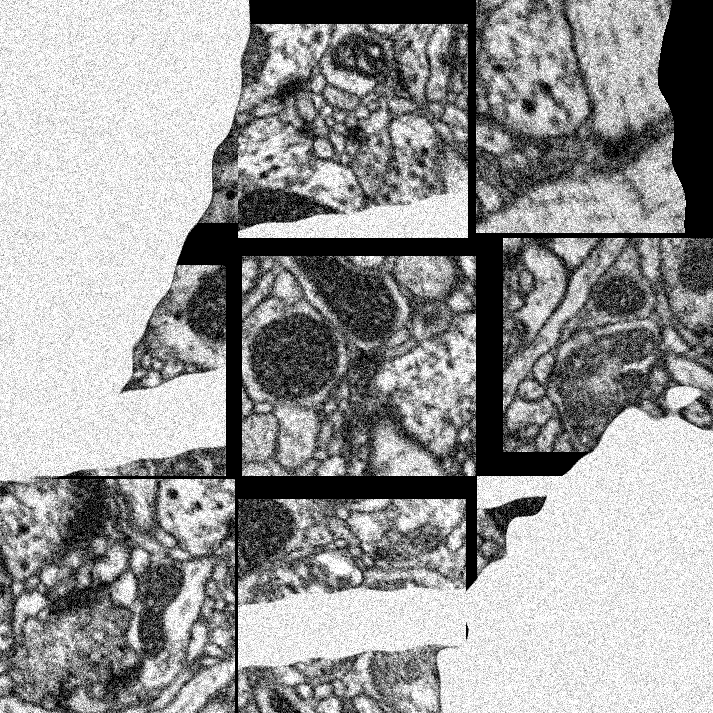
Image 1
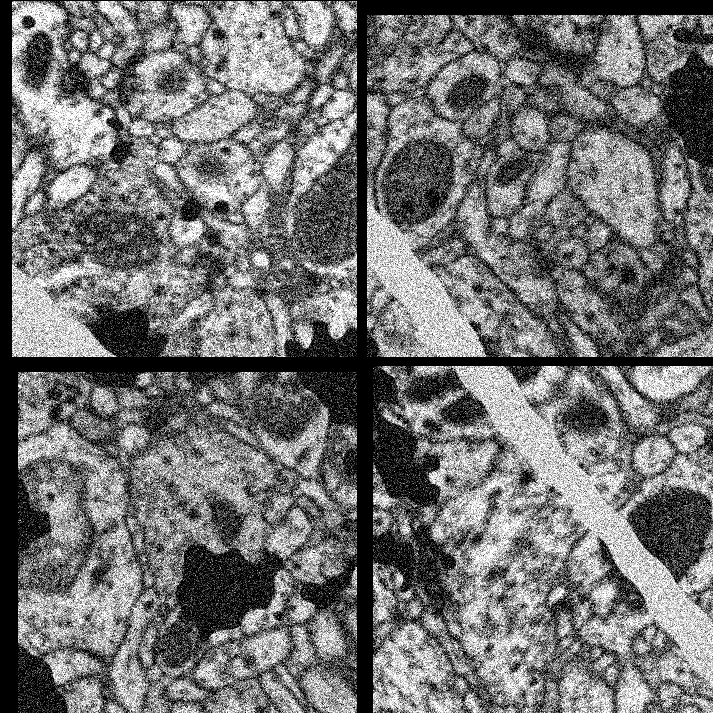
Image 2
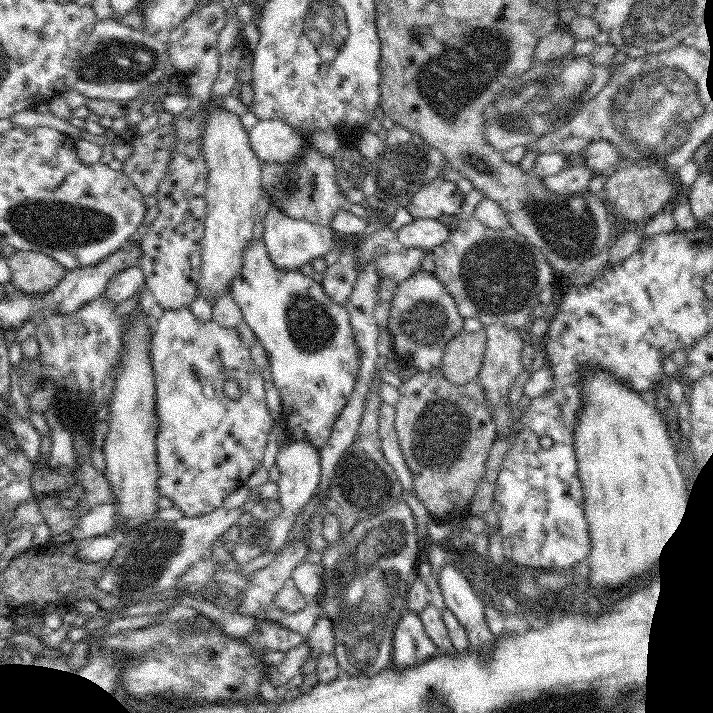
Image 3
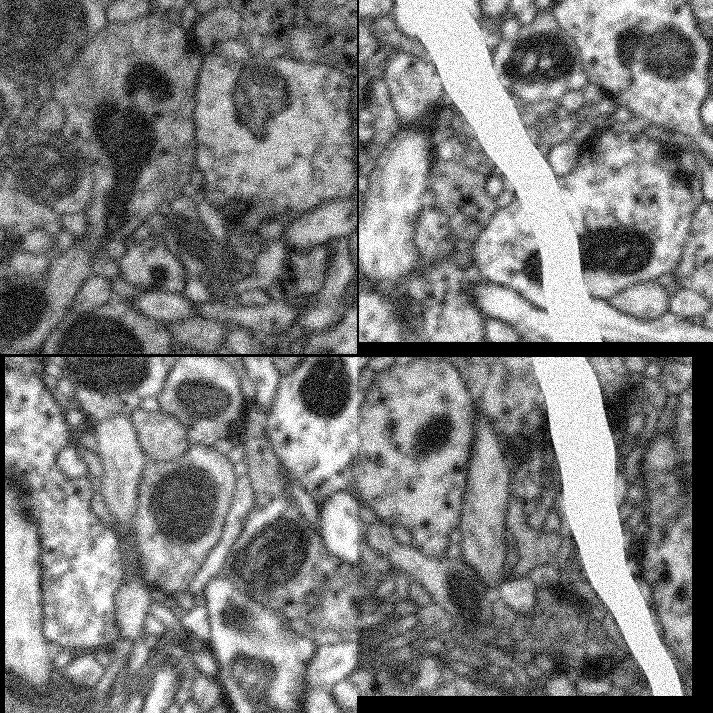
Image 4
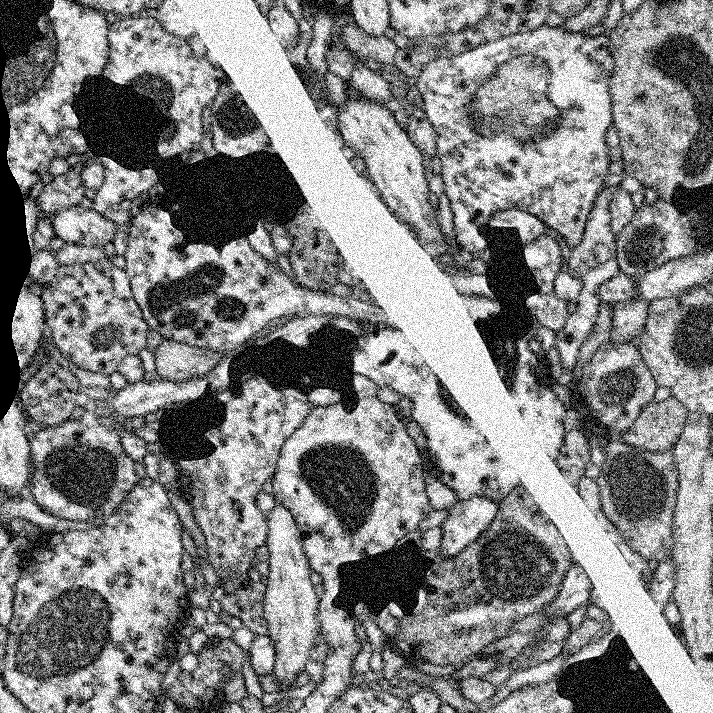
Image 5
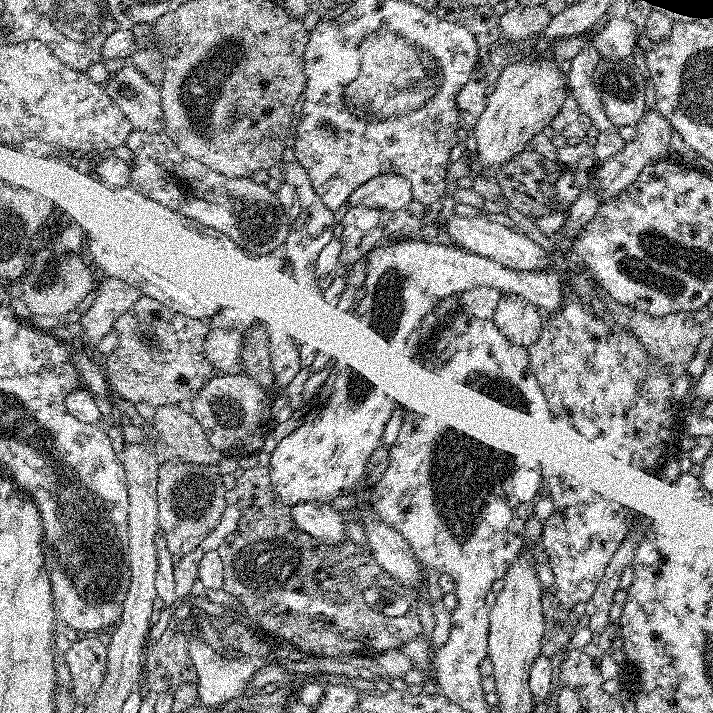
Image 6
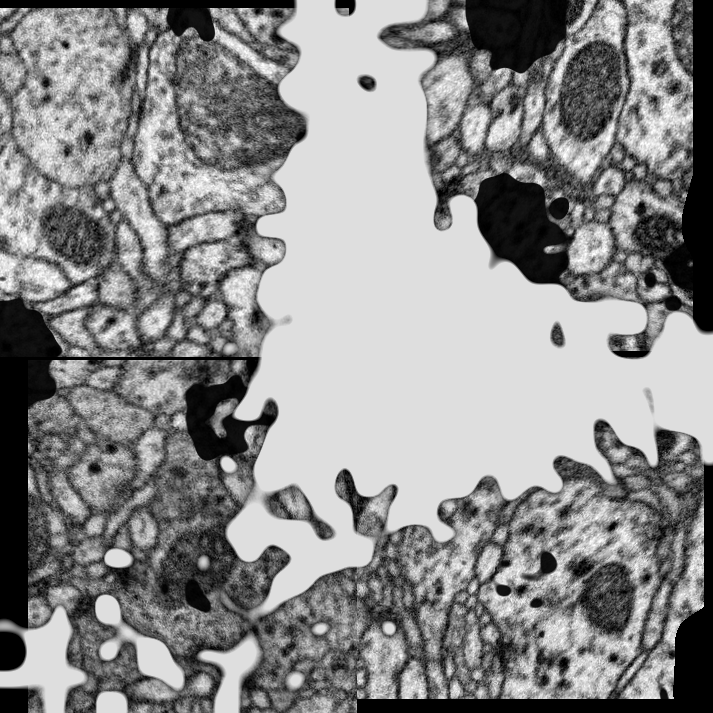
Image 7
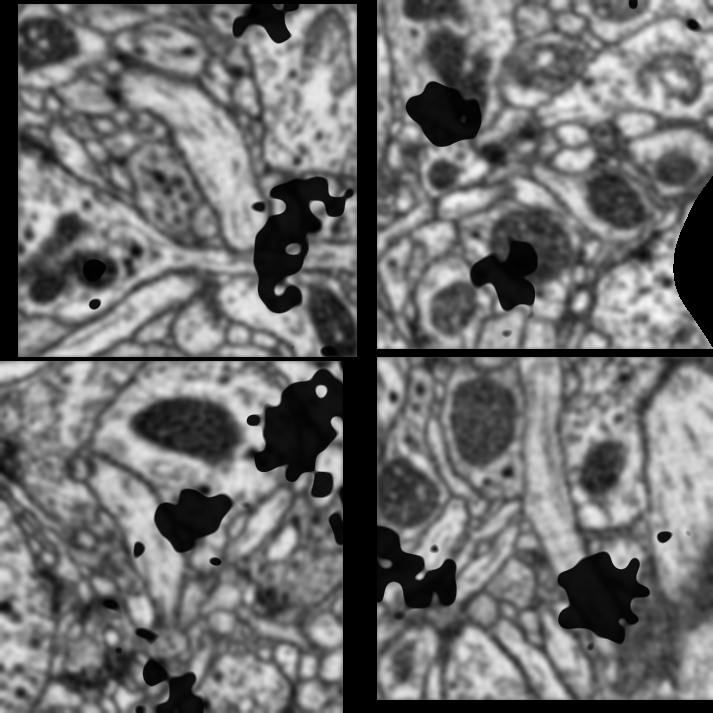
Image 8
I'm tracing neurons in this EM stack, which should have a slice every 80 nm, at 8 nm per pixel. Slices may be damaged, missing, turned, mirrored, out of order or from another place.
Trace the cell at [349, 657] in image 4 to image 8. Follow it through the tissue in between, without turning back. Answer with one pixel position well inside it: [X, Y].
[323, 630]

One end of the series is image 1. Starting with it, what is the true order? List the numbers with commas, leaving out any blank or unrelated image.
1, 3, 4, 8, 5, 6, 2, 7

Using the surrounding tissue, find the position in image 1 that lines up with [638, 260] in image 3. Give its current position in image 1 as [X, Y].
[440, 338]

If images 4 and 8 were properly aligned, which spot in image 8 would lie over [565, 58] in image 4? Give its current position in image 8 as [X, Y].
[24, 47]

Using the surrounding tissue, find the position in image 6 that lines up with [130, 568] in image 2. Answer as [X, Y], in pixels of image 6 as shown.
[303, 135]

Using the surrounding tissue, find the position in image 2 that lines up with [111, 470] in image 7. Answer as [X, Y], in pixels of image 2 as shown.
[213, 172]

